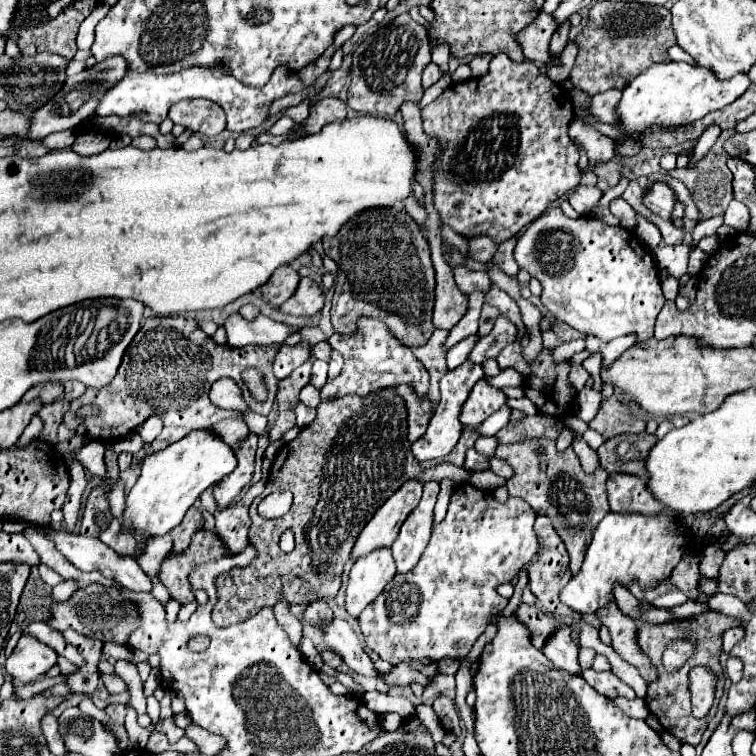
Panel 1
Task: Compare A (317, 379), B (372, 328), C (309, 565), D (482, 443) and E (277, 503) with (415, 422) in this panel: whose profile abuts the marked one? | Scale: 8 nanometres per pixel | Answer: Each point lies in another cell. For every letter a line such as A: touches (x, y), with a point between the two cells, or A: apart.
A: apart
B: touches (411, 390)
C: touches (406, 414)
D: apart
E: apart

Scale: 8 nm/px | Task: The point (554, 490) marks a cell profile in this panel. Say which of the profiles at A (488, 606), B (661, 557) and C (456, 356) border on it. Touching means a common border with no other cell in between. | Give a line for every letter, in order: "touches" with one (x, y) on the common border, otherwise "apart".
A: touches (526, 503)
B: touches (589, 543)
C: apart

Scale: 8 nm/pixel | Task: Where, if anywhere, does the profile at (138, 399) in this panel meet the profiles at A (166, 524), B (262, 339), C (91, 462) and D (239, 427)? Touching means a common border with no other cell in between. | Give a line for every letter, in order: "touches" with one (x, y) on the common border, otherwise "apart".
A: touches (180, 438)
B: touches (253, 344)
C: touches (97, 440)
D: touches (226, 418)

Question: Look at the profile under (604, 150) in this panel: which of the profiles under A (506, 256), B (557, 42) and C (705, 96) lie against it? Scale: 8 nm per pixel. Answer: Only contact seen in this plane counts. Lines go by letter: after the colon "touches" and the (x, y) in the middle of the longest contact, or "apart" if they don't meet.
A: apart
B: apart
C: touches (615, 149)

